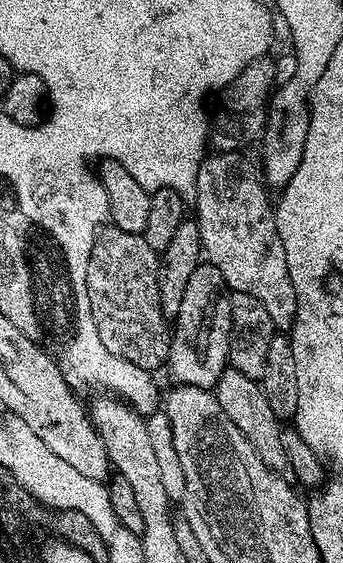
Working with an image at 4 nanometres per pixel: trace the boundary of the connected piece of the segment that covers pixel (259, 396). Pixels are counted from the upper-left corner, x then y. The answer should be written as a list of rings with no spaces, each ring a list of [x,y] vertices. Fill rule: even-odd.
[[[227,366],[218,377],[214,394],[218,405],[222,405],[222,413],[226,413],[226,417],[230,417],[230,421],[234,421],[234,425],[242,429],[242,437],[246,437],[246,441],[254,445],[254,453],[262,457],[262,461],[271,471],[287,476],[291,465],[283,445],[282,423],[277,419],[274,409],[270,409],[263,386],[257,380],[246,377],[246,373],[238,373],[238,369]]]

